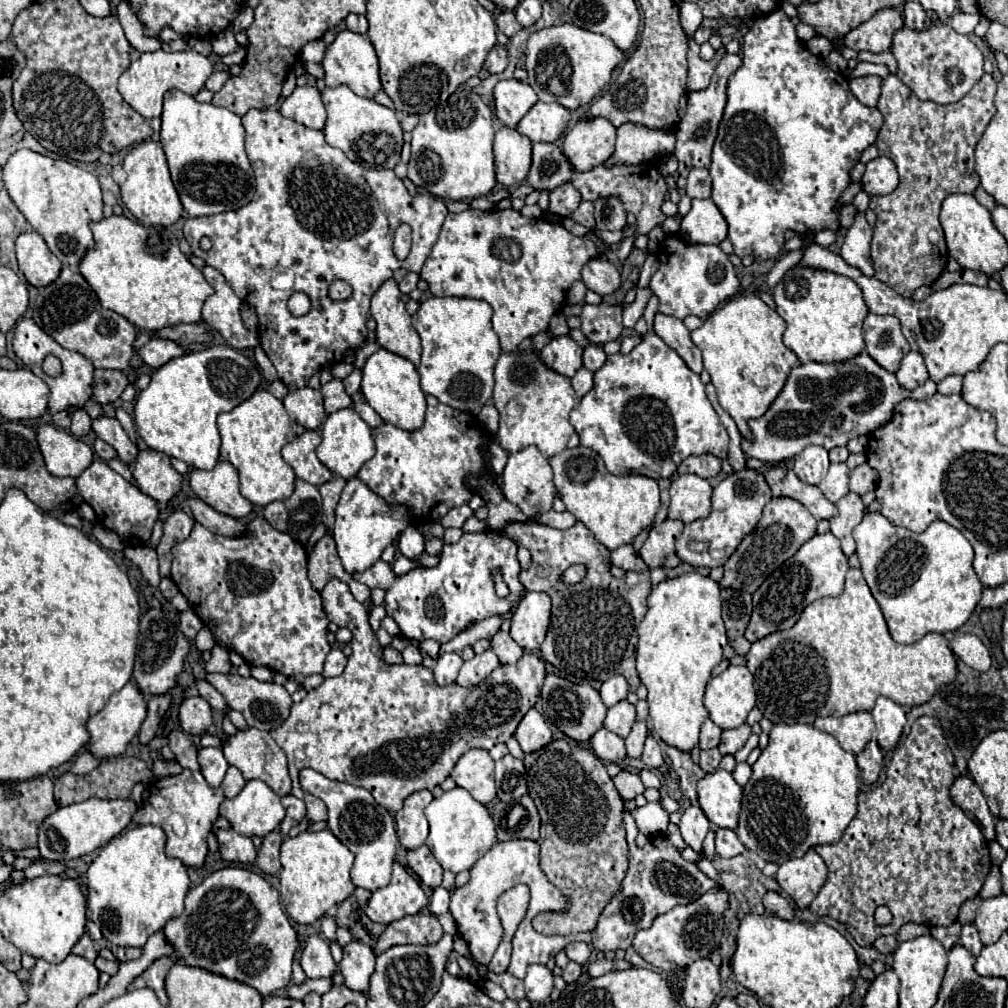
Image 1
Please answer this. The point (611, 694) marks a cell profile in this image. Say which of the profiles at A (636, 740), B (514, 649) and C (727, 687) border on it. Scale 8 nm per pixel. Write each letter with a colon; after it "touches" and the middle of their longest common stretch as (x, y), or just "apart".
A: apart
B: apart
C: apart

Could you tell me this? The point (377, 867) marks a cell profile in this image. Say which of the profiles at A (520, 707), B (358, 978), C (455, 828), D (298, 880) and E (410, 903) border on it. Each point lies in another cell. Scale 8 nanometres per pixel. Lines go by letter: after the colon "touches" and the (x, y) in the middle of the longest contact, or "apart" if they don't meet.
A: touches (338, 781)
B: apart
C: apart
D: touches (341, 841)
E: touches (389, 881)

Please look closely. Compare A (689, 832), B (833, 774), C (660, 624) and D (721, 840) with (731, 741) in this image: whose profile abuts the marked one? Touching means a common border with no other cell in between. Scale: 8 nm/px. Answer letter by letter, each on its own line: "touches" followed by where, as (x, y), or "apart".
A: apart
B: apart
C: apart
D: apart

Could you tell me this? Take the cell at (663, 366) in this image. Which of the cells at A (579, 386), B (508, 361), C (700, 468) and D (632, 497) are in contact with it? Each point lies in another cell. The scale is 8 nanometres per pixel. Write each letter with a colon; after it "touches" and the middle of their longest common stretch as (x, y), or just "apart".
A: touches (590, 388)
B: touches (569, 415)
C: touches (699, 454)
D: touches (610, 471)

